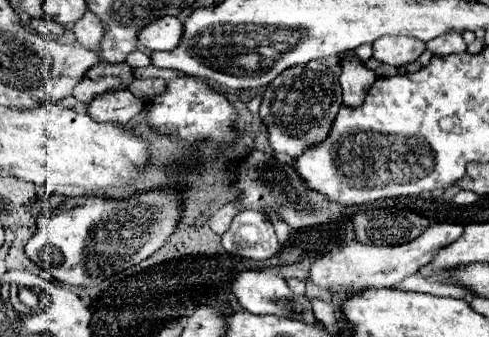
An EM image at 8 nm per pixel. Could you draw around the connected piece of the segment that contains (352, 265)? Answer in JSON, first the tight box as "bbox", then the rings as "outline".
{"bbox":[308,222,464,293],"outline":[[[433,222],[420,237],[404,245],[390,245],[390,247],[376,247],[364,243],[348,243],[342,249],[316,259],[310,267],[308,277],[320,285],[330,289],[332,293],[340,293],[348,287],[394,287],[404,277],[416,273],[422,265],[428,265],[442,247],[454,243],[462,235],[464,227],[460,223]]]}

